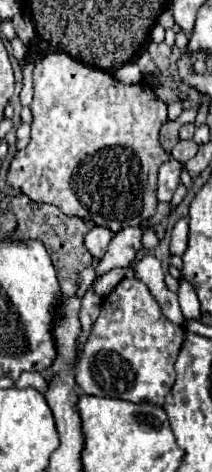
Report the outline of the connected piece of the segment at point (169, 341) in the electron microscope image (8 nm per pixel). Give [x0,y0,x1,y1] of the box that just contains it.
[76,279,184,407]

